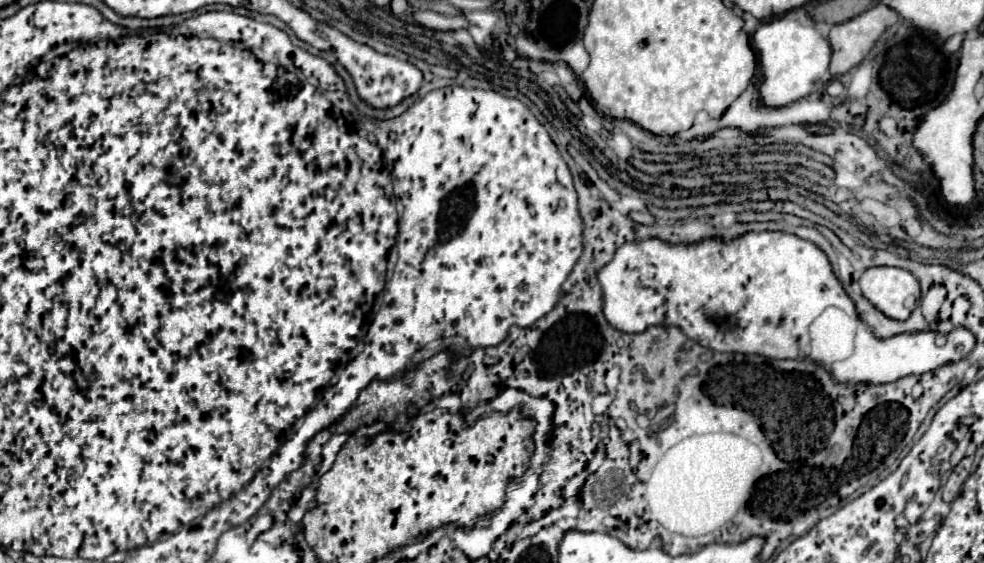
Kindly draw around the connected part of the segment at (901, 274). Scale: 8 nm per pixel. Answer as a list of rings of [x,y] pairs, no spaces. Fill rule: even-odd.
[[[879,266],[863,272],[861,280],[863,296],[887,318],[907,320],[917,308],[921,288],[915,276],[903,268]]]

